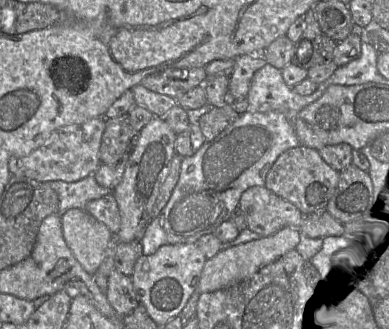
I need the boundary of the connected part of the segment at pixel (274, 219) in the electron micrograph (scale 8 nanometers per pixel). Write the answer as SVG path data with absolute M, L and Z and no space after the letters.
M266 186L250 187L240 197L248 228L262 237L270 236L284 227L299 229L304 216L289 201L277 196Z

